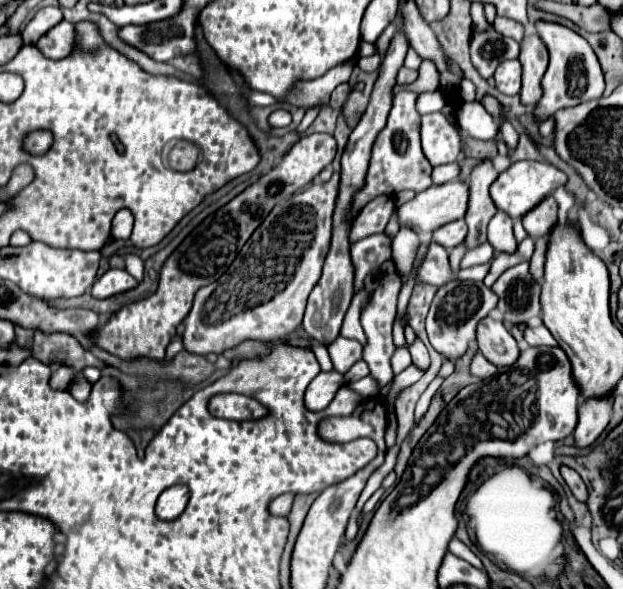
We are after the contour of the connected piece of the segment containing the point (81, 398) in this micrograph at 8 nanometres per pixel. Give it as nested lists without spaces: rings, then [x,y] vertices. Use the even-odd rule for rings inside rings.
[[[78,372],[76,374],[80,380],[78,380],[78,384],[72,384],[72,388],[70,388],[70,394],[78,400],[78,402],[86,402],[88,400],[88,396],[90,396],[90,390],[92,390],[92,384],[88,384],[86,380],[84,380],[84,376],[82,376],[82,372]]]

